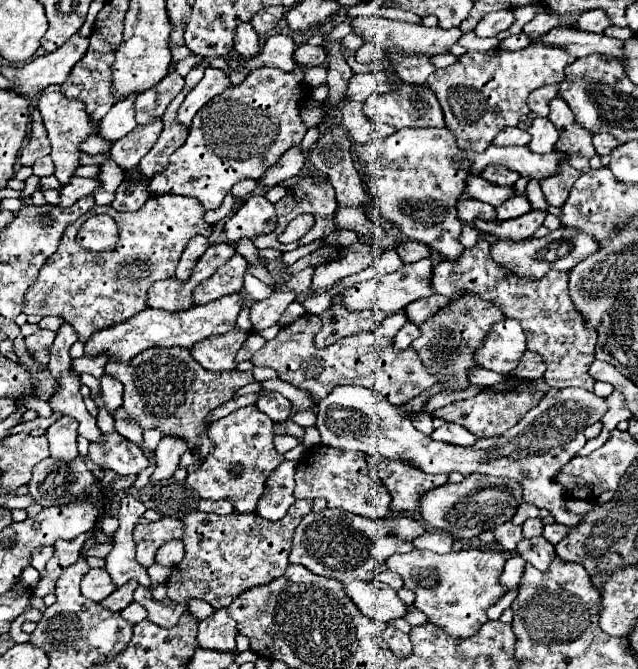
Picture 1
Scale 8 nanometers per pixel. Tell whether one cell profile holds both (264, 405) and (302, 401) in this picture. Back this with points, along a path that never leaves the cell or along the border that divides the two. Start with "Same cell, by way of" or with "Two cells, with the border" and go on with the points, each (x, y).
Two cells, with the border (265, 392), (275, 391), (276, 393), (282, 394), (283, 396), (285, 396), (285, 398), (288, 398), (291, 401), (293, 408)

